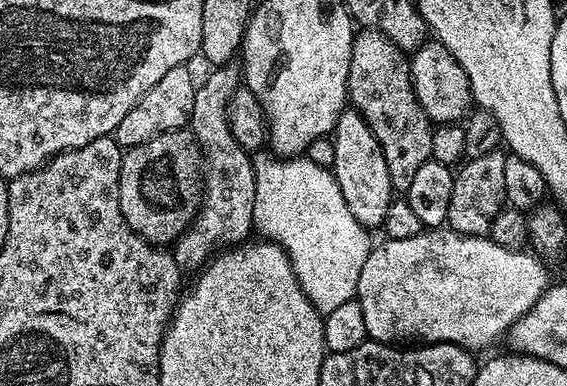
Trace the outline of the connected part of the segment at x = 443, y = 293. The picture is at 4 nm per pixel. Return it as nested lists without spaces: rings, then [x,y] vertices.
[[[425,230],[419,232],[414,238],[385,239],[383,243],[377,243],[372,249],[370,258],[366,258],[366,262],[362,266],[362,275],[358,278],[358,290],[356,291],[356,300],[361,304],[366,322],[367,339],[377,340],[380,344],[408,346],[413,341],[424,344],[457,344],[459,348],[467,348],[473,354],[480,354],[483,348],[488,348],[491,344],[498,343],[499,340],[501,343],[514,326],[514,322],[518,322],[518,318],[526,315],[534,306],[534,302],[538,302],[538,298],[542,298],[542,294],[550,287],[548,272],[540,265],[543,264],[541,257],[528,250],[498,246],[487,235],[464,236],[460,232],[451,230]]]

